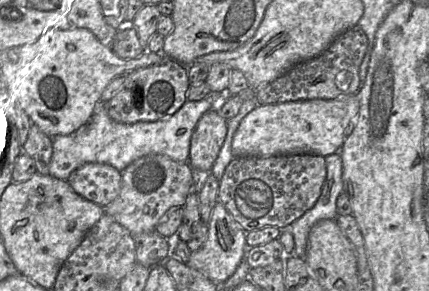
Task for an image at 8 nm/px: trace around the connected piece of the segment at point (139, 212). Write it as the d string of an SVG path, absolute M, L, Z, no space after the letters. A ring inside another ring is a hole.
M150 154L143 156L121 171L121 188L118 196L104 208L104 213L112 217L123 226L131 235L152 232L159 221L174 207L183 207L189 193L196 189L196 172L188 162L180 163L171 158Z

